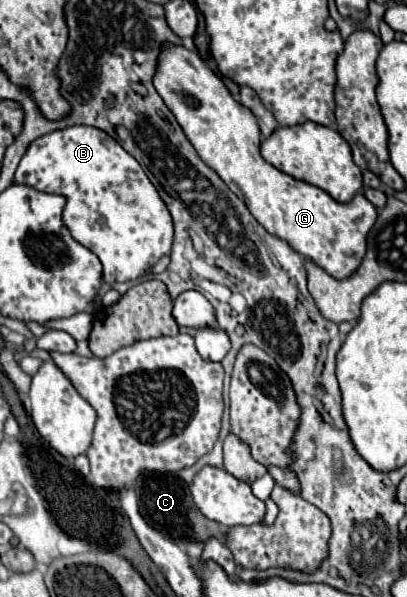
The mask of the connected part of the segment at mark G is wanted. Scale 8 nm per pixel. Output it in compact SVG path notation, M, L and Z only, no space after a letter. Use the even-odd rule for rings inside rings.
M160 45L152 81L200 159L218 173L232 193L240 197L242 191L246 207L268 233L288 241L294 251L312 259L336 279L356 271L366 253L366 235L376 221L376 207L362 193L350 203L338 203L320 187L296 181L266 163L258 149L256 117L234 101L222 79L210 71L196 51L182 45Z

